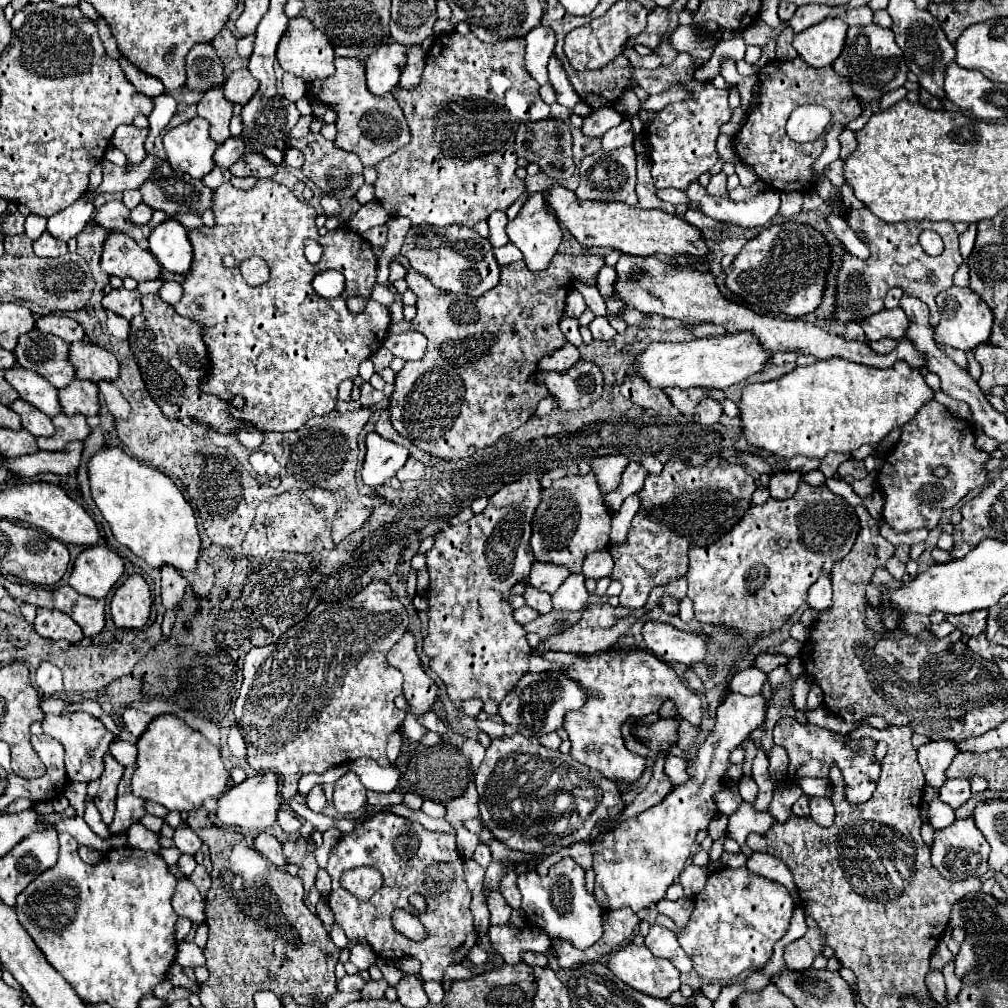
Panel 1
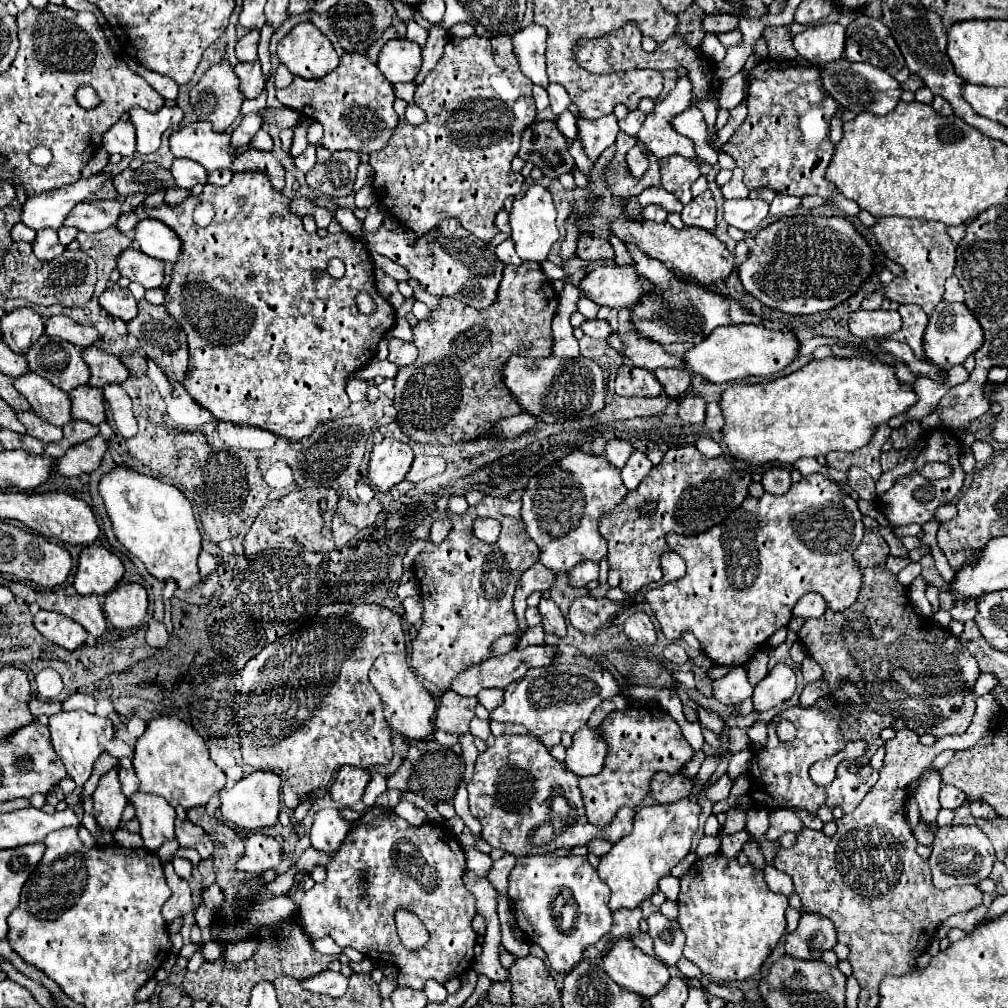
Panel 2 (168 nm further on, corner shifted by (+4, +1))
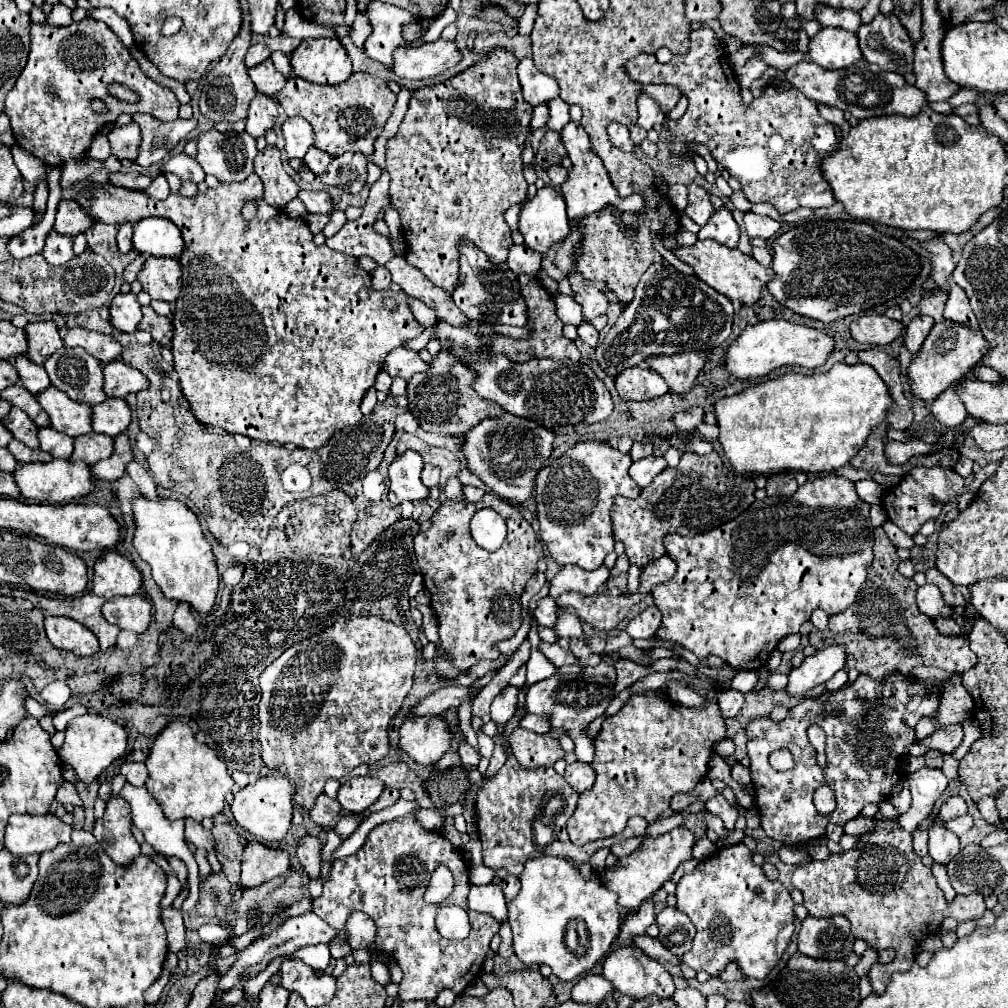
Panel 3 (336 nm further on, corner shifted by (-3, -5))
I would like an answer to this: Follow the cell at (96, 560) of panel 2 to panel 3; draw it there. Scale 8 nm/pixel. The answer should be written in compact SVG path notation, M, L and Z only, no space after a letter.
M108 550L94 566L92 592L102 598L114 596L132 596L142 588L140 570L124 556L114 550Z

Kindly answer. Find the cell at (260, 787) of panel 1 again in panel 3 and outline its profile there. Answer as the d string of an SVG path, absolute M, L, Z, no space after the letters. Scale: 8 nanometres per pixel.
M282 776L258 778L254 784L248 784L234 794L232 814L236 824L256 838L268 842L282 840L292 824L292 784L288 782L288 778Z

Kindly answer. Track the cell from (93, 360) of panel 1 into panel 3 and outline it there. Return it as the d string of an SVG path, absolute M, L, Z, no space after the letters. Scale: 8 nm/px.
M122 360L104 366L104 392L108 398L126 398L144 388L148 388L148 378L132 366L126 366Z

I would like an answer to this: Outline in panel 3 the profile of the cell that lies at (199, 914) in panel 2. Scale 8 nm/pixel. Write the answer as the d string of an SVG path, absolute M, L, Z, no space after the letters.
M186 820L186 840L192 842L194 846L202 846L206 850L212 850L214 848L214 838L212 838L212 832L206 830L200 822L196 820Z

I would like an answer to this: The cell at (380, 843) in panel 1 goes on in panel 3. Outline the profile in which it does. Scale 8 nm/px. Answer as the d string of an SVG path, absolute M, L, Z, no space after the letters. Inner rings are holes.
M416 812L382 822L374 826L364 842L364 846L346 858L334 860L330 876L324 882L324 890L312 902L312 910L336 930L342 930L350 912L362 910L378 926L376 944L382 952L396 958L404 972L400 982L400 1000L428 1000L434 1002L438 992L444 988L460 996L466 986L478 978L482 970L488 944L494 934L498 934L500 922L492 916L468 910L466 896L470 892L468 866L458 850L436 830L426 830L414 816ZM438 864L446 864L454 874L454 892L442 904L426 904L424 892L430 876ZM440 906L460 906L468 910L470 916L470 936L466 940L446 940L438 934L434 918Z

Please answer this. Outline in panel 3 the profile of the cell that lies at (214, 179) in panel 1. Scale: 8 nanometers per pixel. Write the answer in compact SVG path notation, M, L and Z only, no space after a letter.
M178 154L172 156L166 164L164 164L166 172L174 172L176 176L180 176L182 180L192 180L192 182L202 182L204 180L204 170L198 166L198 162L192 156L186 154Z

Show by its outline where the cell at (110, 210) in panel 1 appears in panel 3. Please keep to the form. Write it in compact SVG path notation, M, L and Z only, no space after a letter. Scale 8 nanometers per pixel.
M62 200L56 210L56 220L54 220L54 230L64 236L76 236L80 232L86 232L86 228L94 224L94 220L76 204L74 200Z

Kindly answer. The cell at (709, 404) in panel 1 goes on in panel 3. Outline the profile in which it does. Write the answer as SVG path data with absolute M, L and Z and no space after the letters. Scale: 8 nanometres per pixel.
M690 408L690 410L686 410L686 412L674 414L674 424L676 424L680 430L690 432L690 430L694 430L694 428L702 422L702 418L704 418L704 410L702 410L702 408Z

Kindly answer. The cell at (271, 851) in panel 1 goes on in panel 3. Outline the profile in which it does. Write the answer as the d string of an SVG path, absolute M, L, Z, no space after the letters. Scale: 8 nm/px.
M256 840L248 842L242 852L242 884L246 888L260 886L290 870L290 856L286 850L268 848Z

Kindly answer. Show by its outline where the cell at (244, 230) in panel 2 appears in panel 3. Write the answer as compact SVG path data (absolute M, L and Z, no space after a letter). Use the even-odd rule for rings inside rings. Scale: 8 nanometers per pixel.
M252 174L244 182L218 184L216 188L208 188L206 194L196 194L192 198L170 194L166 200L154 200L144 191L94 184L92 190L80 192L74 200L102 224L136 224L148 216L162 216L170 218L182 230L186 244L180 256L184 282L175 312L183 310L183 315L181 320L174 320L173 313L172 324L176 328L172 352L174 370L178 372L182 394L190 404L192 416L200 424L230 434L316 450L326 446L340 428L362 420L360 402L374 386L386 354L420 336L424 326L412 316L405 292L372 290L370 274L358 268L352 256L330 250L328 246L316 246L308 224L288 218L280 208L272 208L264 200L262 188L260 178ZM248 200L254 200L258 206L252 220L242 218L242 208ZM360 288L368 288L368 300L358 298ZM385 298L398 300L398 312L388 312L384 308Z

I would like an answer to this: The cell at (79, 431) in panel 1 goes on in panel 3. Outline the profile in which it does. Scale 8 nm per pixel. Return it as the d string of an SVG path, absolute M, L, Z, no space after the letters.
M84 434L74 438L74 454L70 460L84 460L88 464L96 464L114 452L114 440L104 434Z

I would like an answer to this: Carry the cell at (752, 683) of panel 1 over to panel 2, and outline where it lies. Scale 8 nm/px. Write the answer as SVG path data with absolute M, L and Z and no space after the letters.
M733 668L727 676L713 682L713 696L727 706L739 704L751 698L751 694L753 686L747 682L747 672L743 668Z

